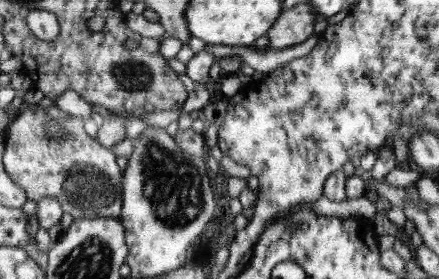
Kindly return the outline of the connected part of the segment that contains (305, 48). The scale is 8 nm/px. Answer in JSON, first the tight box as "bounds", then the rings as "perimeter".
{"bounds":[205,36,318,75],"perimeter":[[[313,36],[313,39],[306,39],[305,43],[297,43],[297,45],[281,51],[268,51],[243,45],[213,44],[207,44],[205,50],[209,54],[213,54],[217,59],[225,56],[239,56],[241,59],[244,59],[245,64],[249,67],[261,72],[263,75],[267,75],[281,67],[281,65],[286,65],[299,57],[305,57],[312,51],[317,42],[318,36]]]}

